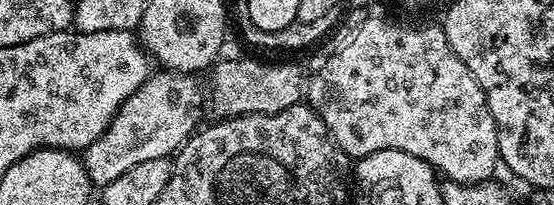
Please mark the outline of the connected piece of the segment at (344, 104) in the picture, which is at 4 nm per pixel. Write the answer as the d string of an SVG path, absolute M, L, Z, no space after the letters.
M370 16L362 25L362 30L358 36L354 36L352 44L347 45L344 53L332 59L331 66L315 71L306 82L306 102L311 106L312 111L326 124L328 134L336 141L336 147L343 154L347 154L349 159L359 160L370 156L370 152L382 152L383 150L397 150L398 152L410 152L410 156L418 156L426 164L430 164L432 169L439 172L447 181L461 182L463 186L474 186L477 182L487 182L493 177L492 174L500 162L500 149L498 148L498 132L494 124L494 116L490 116L490 108L486 104L486 96L474 80L470 68L458 60L454 48L446 40L443 29L439 25L432 27L422 27L412 29L410 27L398 27L395 21L383 22L376 16Z

